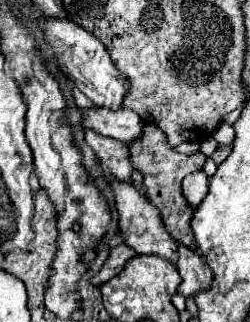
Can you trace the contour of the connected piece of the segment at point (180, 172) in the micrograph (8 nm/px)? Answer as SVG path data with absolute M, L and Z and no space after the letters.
M152 123L144 125L144 139L140 139L140 143L130 143L130 151L132 151L132 165L134 169L144 173L144 187L146 187L146 197L160 209L162 219L168 227L168 231L174 235L174 239L194 251L198 251L192 229L190 229L190 221L194 215L194 207L184 199L182 195L182 179L192 173L202 169L206 155L196 153L196 155L184 155L178 153L174 147L168 145L168 139L164 135L164 131L160 131L158 127L154 127Z

